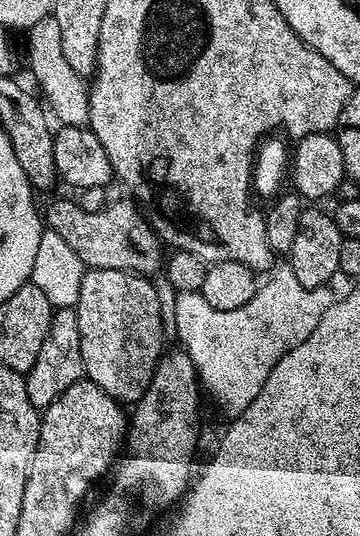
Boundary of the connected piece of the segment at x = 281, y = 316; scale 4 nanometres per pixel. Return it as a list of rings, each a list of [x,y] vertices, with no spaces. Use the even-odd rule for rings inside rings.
[[[288,267],[274,268],[266,277],[269,278],[258,284],[253,298],[243,307],[235,307],[235,311],[215,311],[200,292],[174,296],[171,325],[177,328],[180,348],[195,363],[204,390],[217,396],[229,419],[243,415],[255,403],[255,395],[263,391],[263,383],[267,383],[275,363],[319,327],[319,319],[327,315],[335,300],[332,288],[303,287],[295,279],[295,271]]]

